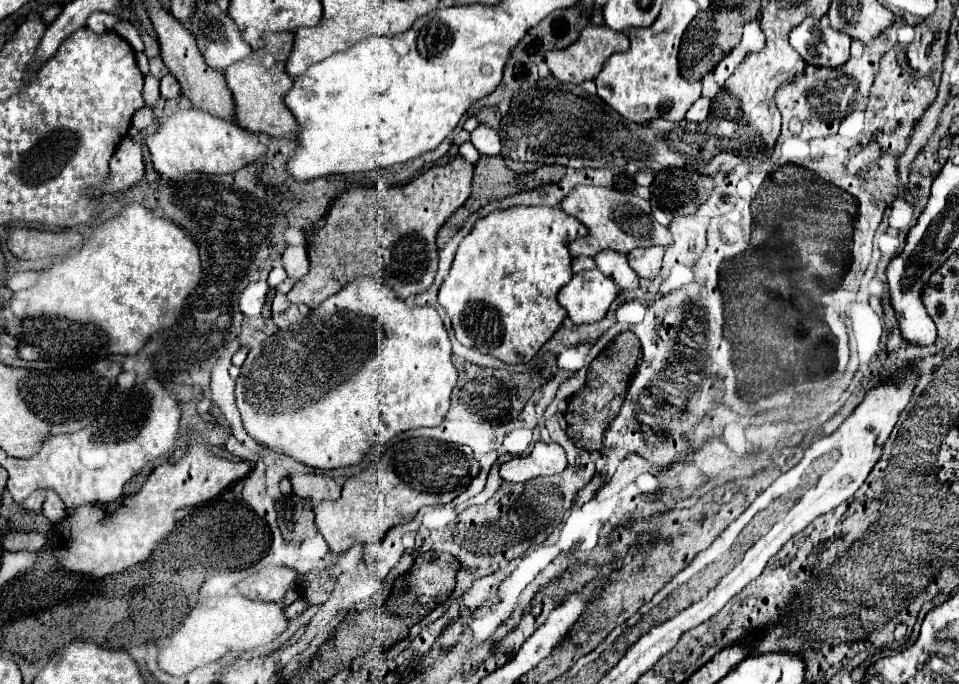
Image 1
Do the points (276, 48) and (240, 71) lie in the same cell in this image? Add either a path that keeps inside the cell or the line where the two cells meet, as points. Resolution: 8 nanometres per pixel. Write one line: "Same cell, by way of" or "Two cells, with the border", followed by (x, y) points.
Same cell, by way of (256, 60)

